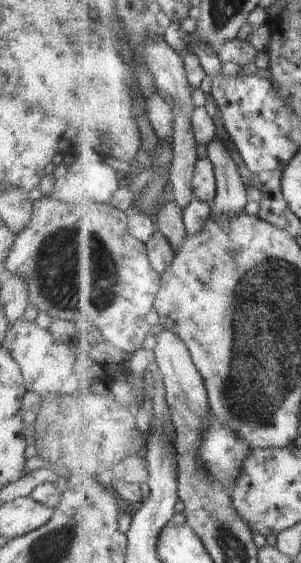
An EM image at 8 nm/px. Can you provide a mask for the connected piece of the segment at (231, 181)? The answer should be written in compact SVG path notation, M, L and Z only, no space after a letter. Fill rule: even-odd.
M216 139L208 146L208 152L215 165L219 183L219 195L213 206L212 217L241 215L241 211L245 211L249 203L249 198L238 166L220 139Z

